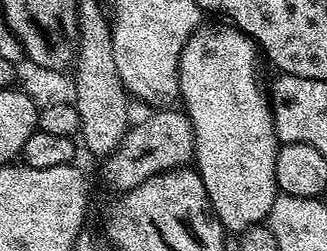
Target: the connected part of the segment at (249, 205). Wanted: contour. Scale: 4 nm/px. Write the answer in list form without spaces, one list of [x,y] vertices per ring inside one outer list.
[[[201,25],[196,28],[196,32],[189,37],[186,45],[182,49],[180,58],[180,99],[182,100],[183,110],[186,112],[192,128],[194,129],[194,141],[196,142],[196,154],[194,156],[195,170],[199,171],[202,177],[202,185],[206,185],[206,193],[218,221],[224,227],[225,232],[239,233],[246,230],[250,225],[263,223],[267,220],[271,212],[271,206],[278,194],[276,185],[276,152],[278,150],[278,140],[276,137],[276,126],[272,120],[272,105],[269,92],[260,84],[260,63],[262,55],[256,43],[244,31],[239,31],[234,25],[223,25],[224,27],[207,27]]]

